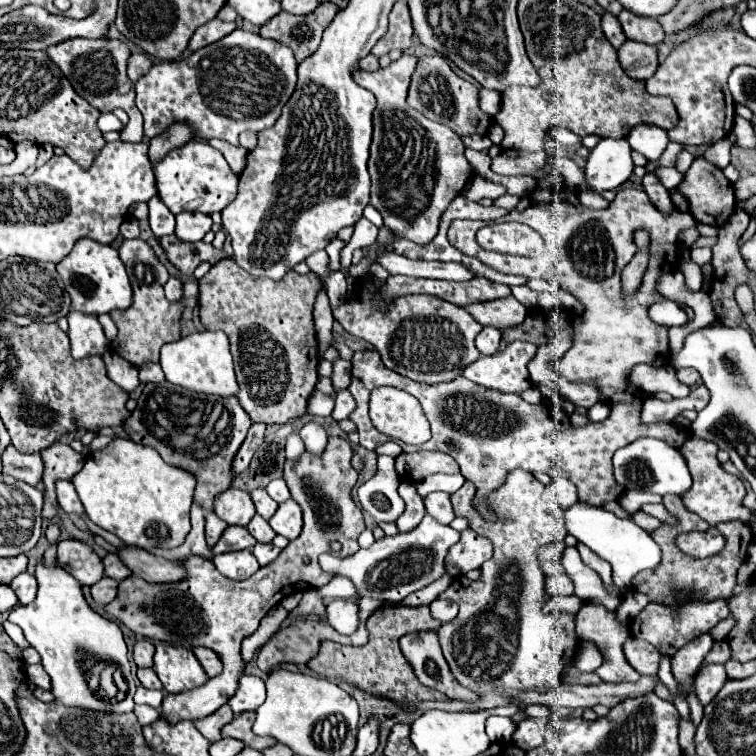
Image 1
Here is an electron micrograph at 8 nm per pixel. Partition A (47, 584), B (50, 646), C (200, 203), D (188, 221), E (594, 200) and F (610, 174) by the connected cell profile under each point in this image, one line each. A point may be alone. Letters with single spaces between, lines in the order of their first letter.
A B
C
D
E
F

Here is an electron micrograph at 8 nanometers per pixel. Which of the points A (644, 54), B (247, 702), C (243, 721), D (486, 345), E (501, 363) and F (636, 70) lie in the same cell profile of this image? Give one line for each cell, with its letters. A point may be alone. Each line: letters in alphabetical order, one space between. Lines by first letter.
A F
B
C
D
E

